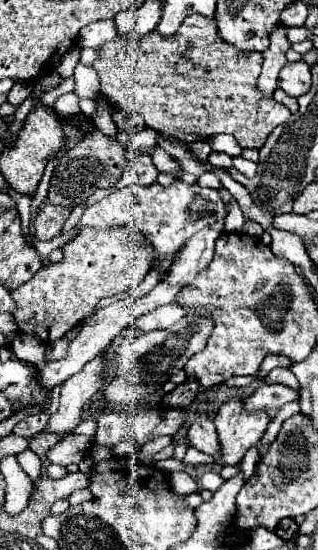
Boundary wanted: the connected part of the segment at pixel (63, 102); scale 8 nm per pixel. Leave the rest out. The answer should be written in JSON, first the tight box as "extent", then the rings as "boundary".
{"extent":[54,92,80,120],"boundary":[[[72,92],[72,94],[64,94],[56,100],[54,104],[54,110],[60,114],[60,118],[68,120],[68,118],[74,118],[76,114],[80,114],[80,104],[78,104],[78,96]]]}

